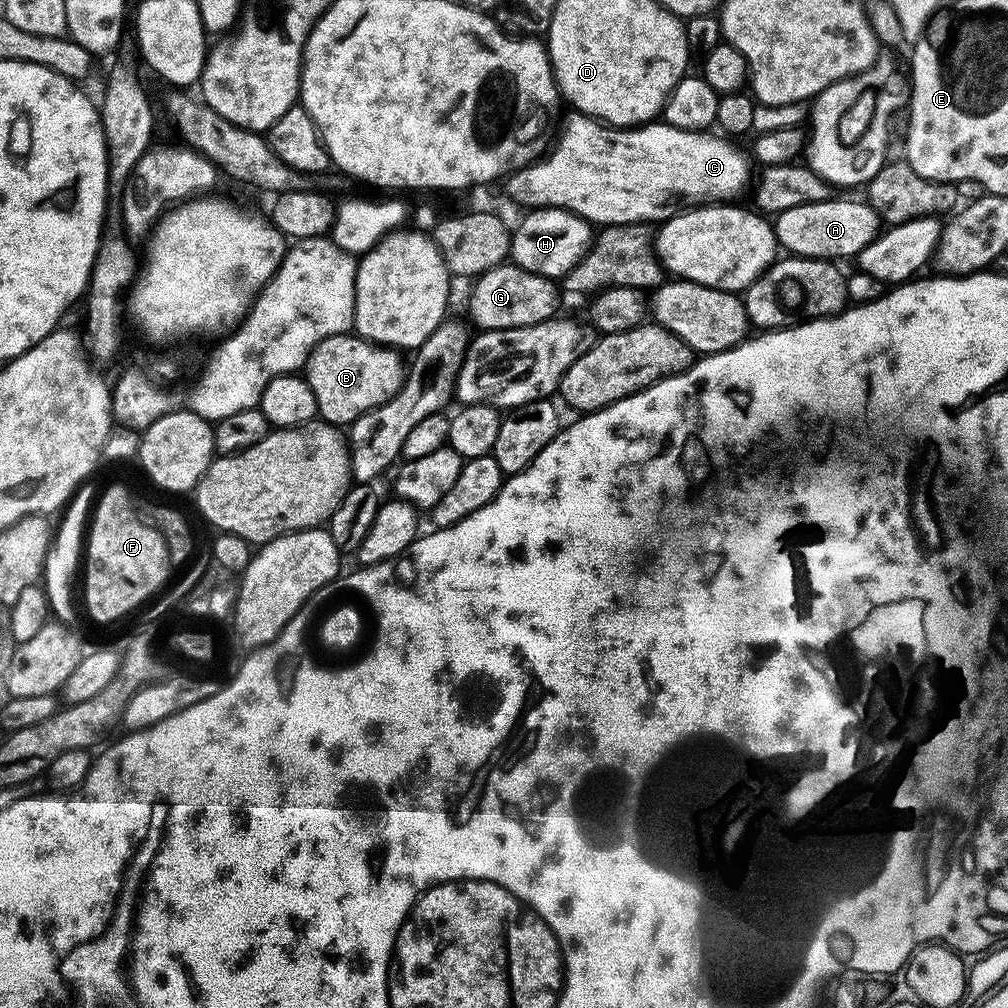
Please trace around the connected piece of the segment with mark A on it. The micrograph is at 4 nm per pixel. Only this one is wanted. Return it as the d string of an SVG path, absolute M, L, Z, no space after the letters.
M833 198L817 204L799 204L775 217L776 238L785 253L796 258L840 258L855 257L882 231L880 215L872 205L860 200Z

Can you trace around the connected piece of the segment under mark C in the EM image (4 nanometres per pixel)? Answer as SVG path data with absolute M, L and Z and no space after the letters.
M579 114L573 115L573 120L569 122L568 129L564 132L564 137L556 144L556 149L548 157L537 159L535 162L511 173L507 177L508 196L516 204L525 204L525 209L535 210L537 208L564 208L567 212L575 212L576 215L596 226L607 226L610 224L639 224L641 222L663 222L669 216L677 215L681 210L687 210L697 206L716 206L721 202L732 202L736 195L748 184L748 160L735 148L731 139L723 135L707 132L687 132L671 128L663 122L649 122L643 126L634 128L613 128L605 126L599 120L593 120Z

